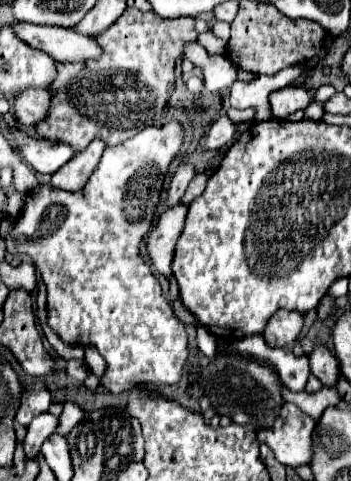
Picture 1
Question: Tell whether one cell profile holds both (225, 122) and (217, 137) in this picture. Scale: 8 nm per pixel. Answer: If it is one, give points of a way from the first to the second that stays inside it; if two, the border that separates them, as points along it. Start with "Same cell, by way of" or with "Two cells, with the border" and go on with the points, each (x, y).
Same cell, by way of (217, 129)

